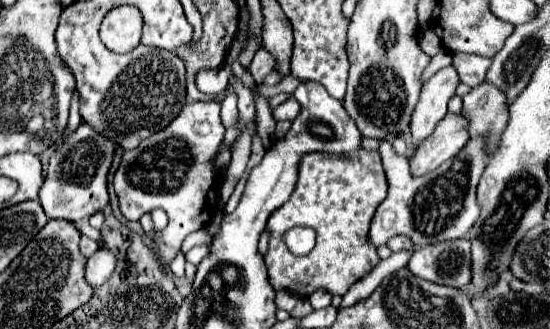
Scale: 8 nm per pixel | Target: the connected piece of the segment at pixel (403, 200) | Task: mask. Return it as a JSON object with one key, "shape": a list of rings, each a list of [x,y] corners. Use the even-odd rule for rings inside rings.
{"shape":[[[470,138],[450,162],[444,162],[438,170],[424,174],[422,178],[412,178],[406,156],[398,156],[390,142],[380,142],[380,156],[388,176],[388,196],[372,218],[370,242],[382,246],[394,236],[408,236],[418,248],[422,248],[436,242],[466,238],[480,214],[476,186],[486,168],[486,148],[488,138]]]}

